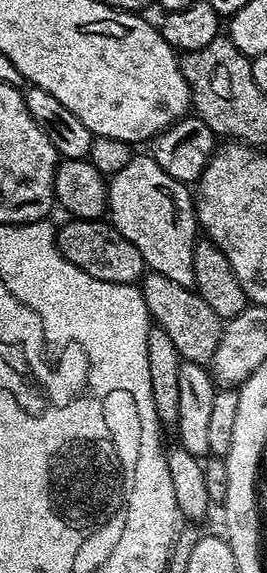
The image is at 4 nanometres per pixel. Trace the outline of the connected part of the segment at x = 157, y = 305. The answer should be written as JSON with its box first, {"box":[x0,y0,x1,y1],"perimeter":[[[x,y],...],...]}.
{"box":[140,272,224,365],"perimeter":[[[151,272],[143,276],[140,288],[153,324],[168,333],[181,360],[191,361],[197,365],[213,362],[224,321],[216,315],[216,311],[212,311],[212,307],[208,307],[208,303],[204,303],[204,299],[200,299],[198,292],[189,285],[172,283],[172,279]]]}

